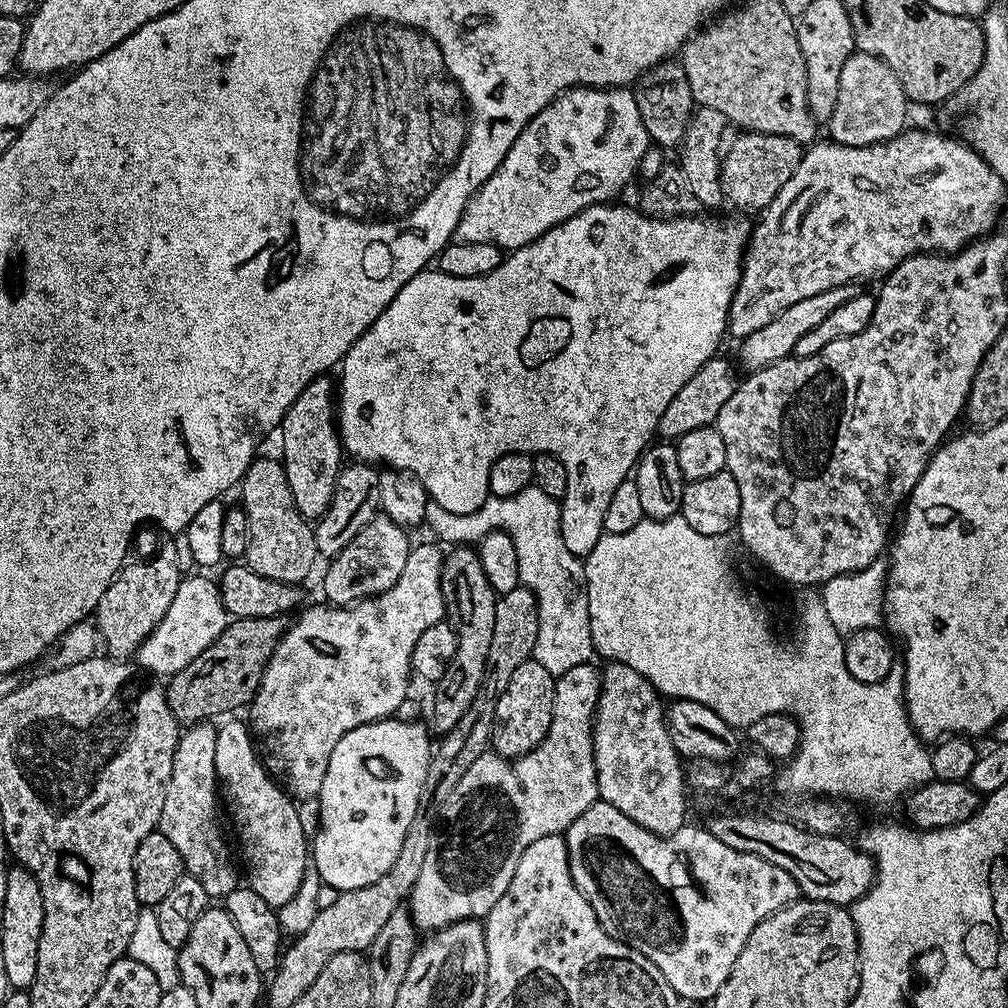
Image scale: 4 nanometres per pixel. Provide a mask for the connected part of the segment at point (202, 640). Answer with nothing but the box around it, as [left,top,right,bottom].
[136,574,230,678]

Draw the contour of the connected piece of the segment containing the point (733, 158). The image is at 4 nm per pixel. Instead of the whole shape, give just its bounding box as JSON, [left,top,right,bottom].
[720,132,802,212]

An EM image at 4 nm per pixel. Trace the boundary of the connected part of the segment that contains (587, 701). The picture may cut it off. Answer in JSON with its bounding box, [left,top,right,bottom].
[410,662,601,934]

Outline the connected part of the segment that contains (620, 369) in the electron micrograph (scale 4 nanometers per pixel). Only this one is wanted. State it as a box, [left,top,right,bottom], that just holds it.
[338,203,746,558]

